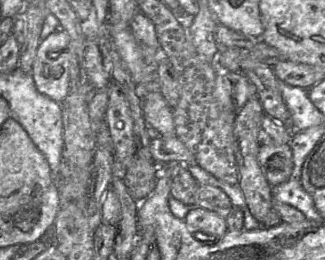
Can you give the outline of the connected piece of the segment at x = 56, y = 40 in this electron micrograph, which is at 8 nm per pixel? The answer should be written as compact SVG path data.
M56 29L39 42L32 66L37 90L58 103L69 92L69 43L68 33Z

